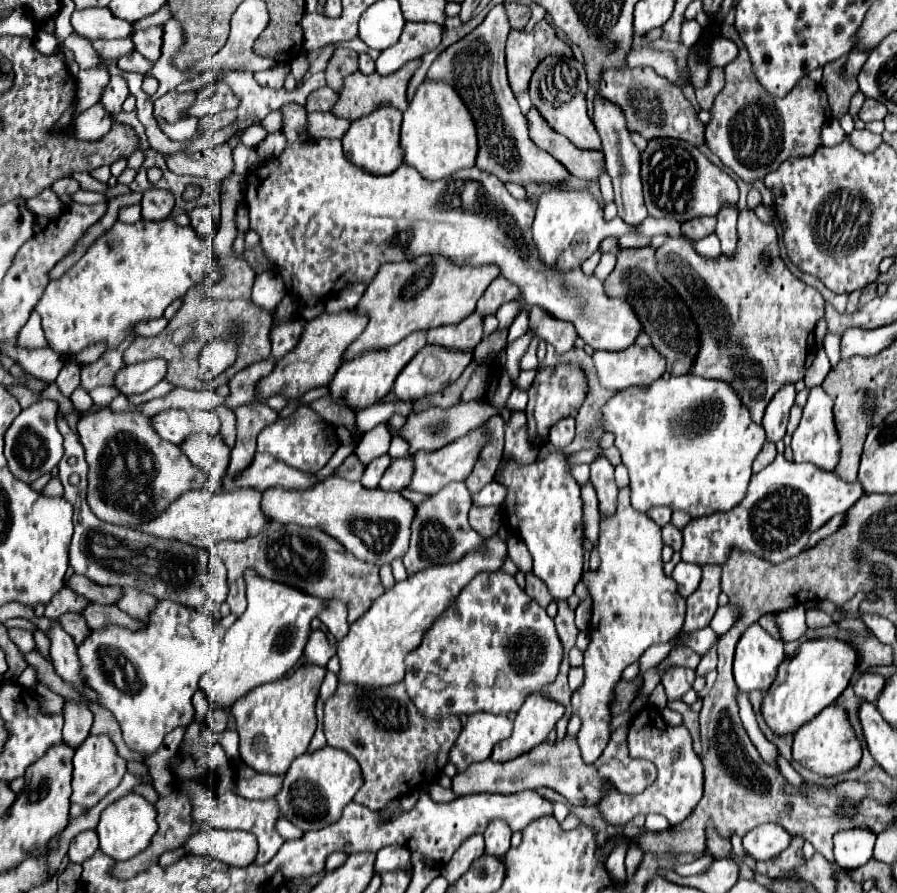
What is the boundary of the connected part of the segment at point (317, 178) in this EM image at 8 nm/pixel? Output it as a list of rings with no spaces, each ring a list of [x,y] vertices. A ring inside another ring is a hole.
[[[289,104],[285,108],[281,108],[283,112],[283,118],[285,118],[285,126],[283,126],[283,134],[287,136],[287,142],[289,146],[285,148],[285,152],[273,160],[273,162],[265,162],[259,170],[255,170],[251,176],[249,176],[249,184],[247,184],[247,208],[249,208],[249,218],[251,218],[251,230],[255,230],[259,236],[261,236],[261,246],[267,254],[267,258],[275,264],[275,268],[279,270],[279,274],[283,276],[289,292],[295,296],[295,298],[311,298],[311,296],[321,296],[325,298],[327,294],[335,294],[355,282],[365,282],[369,284],[373,280],[373,276],[377,274],[379,266],[385,264],[385,262],[401,262],[401,260],[415,260],[423,254],[443,254],[445,258],[449,258],[451,262],[455,264],[473,264],[473,266],[481,266],[481,264],[495,264],[501,268],[501,276],[505,276],[509,282],[517,284],[521,288],[521,294],[523,298],[527,300],[527,304],[535,304],[539,308],[543,308],[549,316],[555,316],[557,320],[567,320],[575,326],[579,338],[585,340],[585,344],[589,344],[593,350],[625,350],[629,346],[635,344],[637,336],[641,334],[643,326],[641,322],[637,320],[637,314],[633,312],[631,304],[625,302],[625,300],[619,300],[619,298],[609,298],[603,290],[603,282],[599,278],[595,278],[595,274],[591,276],[585,276],[581,272],[581,268],[573,268],[573,270],[557,270],[553,266],[547,266],[539,252],[537,252],[537,246],[531,238],[531,224],[535,218],[535,206],[531,204],[529,200],[517,200],[513,198],[501,180],[497,180],[493,174],[487,174],[487,172],[481,172],[479,168],[467,168],[467,170],[461,170],[461,172],[455,172],[451,176],[445,176],[443,180],[425,180],[421,178],[421,174],[413,168],[413,166],[407,166],[407,164],[401,164],[393,174],[389,176],[377,176],[377,174],[369,174],[367,170],[355,166],[353,162],[349,162],[343,154],[343,148],[341,148],[341,140],[327,140],[327,138],[321,138],[321,140],[311,140],[311,138],[305,138],[305,122],[307,122],[307,110],[301,108],[301,106],[295,106],[295,104]],[[469,182],[477,182],[481,186],[481,196],[475,196],[479,198],[479,208],[473,210],[465,200],[465,186]]]

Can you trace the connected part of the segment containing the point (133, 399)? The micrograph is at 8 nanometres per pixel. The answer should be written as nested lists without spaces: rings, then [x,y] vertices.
[[[159,382],[159,384],[155,384],[151,390],[139,394],[139,396],[129,396],[129,404],[133,404],[133,406],[145,404],[145,402],[149,402],[149,400],[153,400],[153,398],[161,398],[161,396],[169,394],[171,390],[173,390],[173,386],[171,386],[169,382]]]

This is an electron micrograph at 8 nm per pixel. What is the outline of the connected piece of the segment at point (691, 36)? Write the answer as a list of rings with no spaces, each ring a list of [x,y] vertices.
[[[685,19],[681,28],[681,42],[687,47],[692,47],[700,38],[702,29],[695,19]]]

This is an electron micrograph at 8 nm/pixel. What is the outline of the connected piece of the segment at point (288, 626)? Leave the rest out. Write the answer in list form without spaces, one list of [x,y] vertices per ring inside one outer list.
[[[249,570],[245,574],[245,580],[247,580],[247,602],[249,602],[249,606],[237,618],[237,622],[227,630],[227,634],[223,638],[223,644],[221,644],[221,650],[219,650],[219,658],[213,658],[209,672],[199,680],[199,690],[205,694],[211,710],[231,708],[249,690],[253,690],[261,684],[279,680],[291,668],[295,668],[295,664],[299,662],[299,658],[303,654],[303,648],[307,644],[309,632],[311,632],[309,624],[325,606],[325,600],[313,600],[311,596],[305,596],[303,592],[297,592],[297,588],[289,588],[289,586],[277,584],[273,580],[259,578],[253,570]]]

